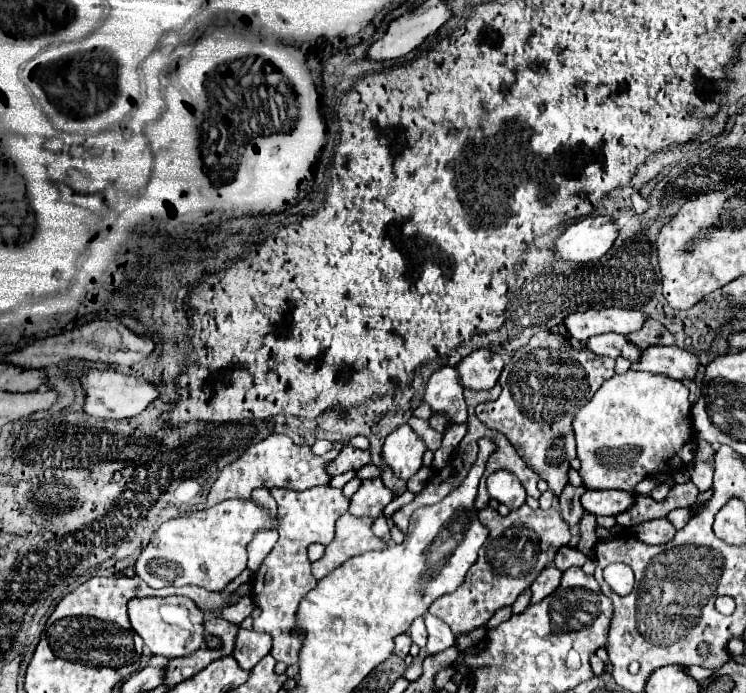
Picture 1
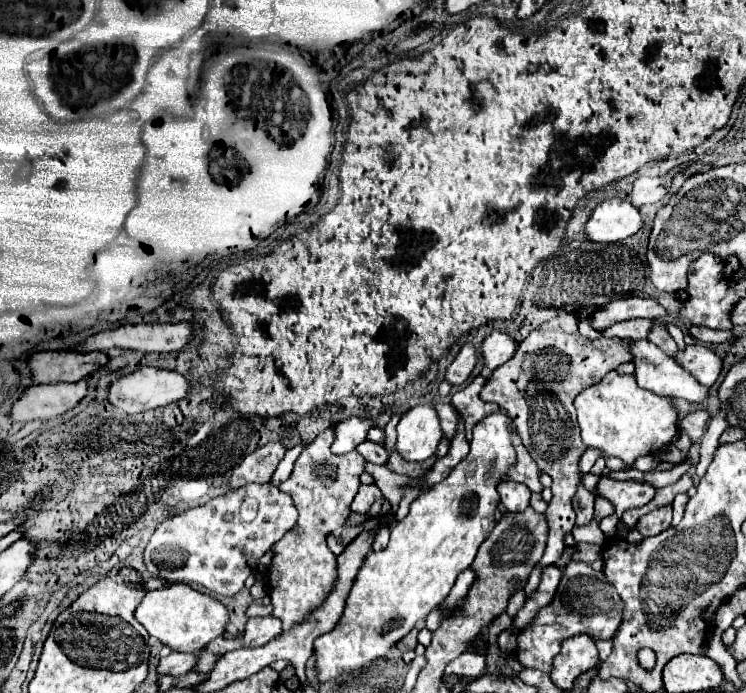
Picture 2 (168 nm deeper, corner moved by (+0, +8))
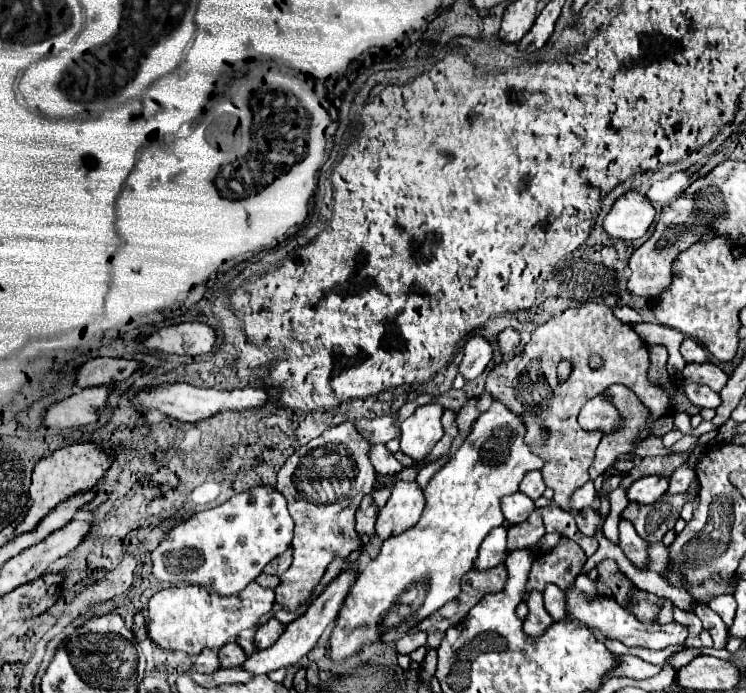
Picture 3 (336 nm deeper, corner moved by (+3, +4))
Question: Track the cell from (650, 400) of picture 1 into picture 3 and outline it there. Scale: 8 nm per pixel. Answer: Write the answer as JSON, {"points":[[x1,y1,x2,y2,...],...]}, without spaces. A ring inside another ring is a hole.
{"points":[[603,394,591,398,579,414,579,424,583,430,603,430,605,434,609,434,617,426,617,422,619,422,619,412,611,404,611,400,605,398]]}

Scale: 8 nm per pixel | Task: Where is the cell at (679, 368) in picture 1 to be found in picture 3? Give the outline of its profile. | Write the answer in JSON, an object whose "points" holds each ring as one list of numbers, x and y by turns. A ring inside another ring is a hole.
{"points":[[687,364,681,372,685,382,695,384,707,384,711,390,721,392,721,388,727,384,729,376,715,364]]}

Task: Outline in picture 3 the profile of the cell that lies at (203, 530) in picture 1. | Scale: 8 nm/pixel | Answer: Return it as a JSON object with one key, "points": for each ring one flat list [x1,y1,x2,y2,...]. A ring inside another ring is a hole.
{"points":[[259,486,253,492,235,494,221,506,197,512,175,526,151,554,153,574,175,586,189,582,221,596,231,596,253,582,273,558,291,546,291,540,293,518,287,512,285,496,275,488]]}

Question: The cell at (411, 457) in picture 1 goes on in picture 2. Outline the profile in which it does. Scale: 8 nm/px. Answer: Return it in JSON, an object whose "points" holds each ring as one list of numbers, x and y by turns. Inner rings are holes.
{"points":[[432,404,410,408,398,422,396,450,404,460,422,462,436,452,442,428]]}

